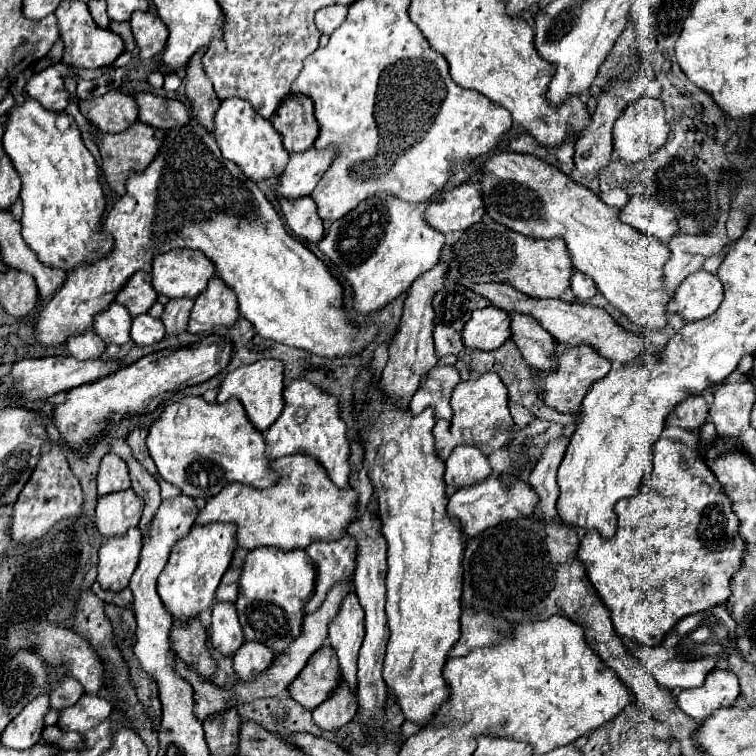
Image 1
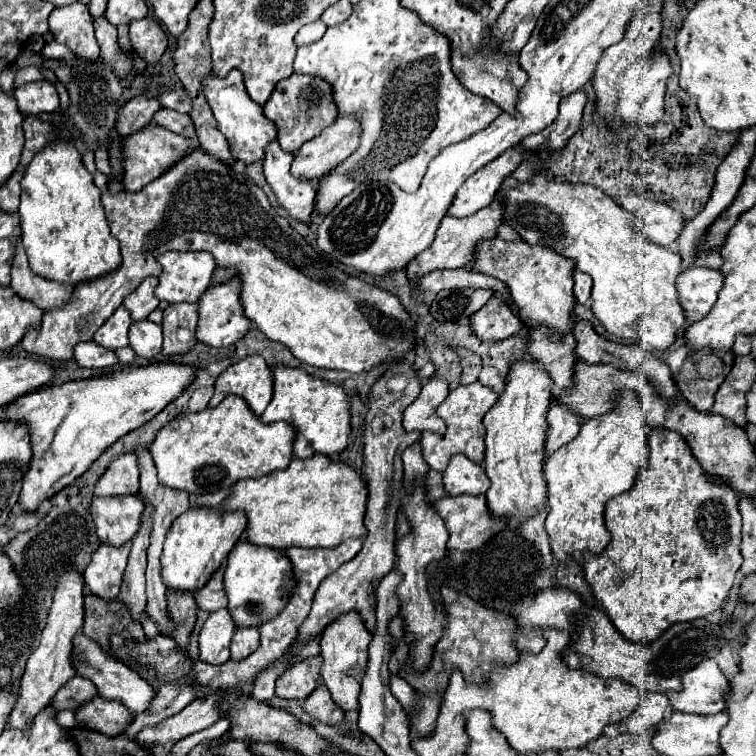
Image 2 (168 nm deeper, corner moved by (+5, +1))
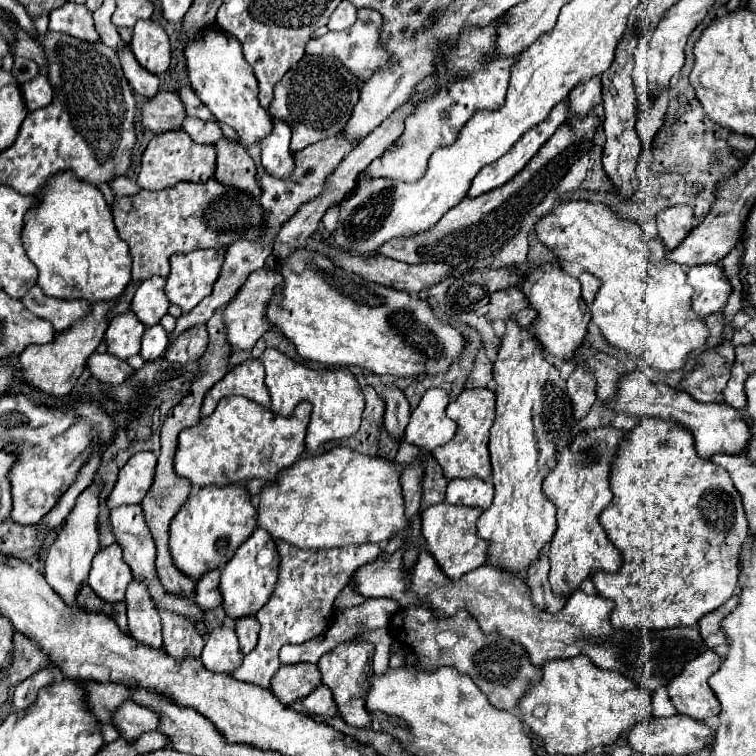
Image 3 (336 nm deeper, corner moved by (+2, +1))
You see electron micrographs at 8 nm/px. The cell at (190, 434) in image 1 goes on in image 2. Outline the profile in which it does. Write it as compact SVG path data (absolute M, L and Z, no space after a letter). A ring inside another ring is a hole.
M228 395L218 407L206 407L200 413L184 413L178 419L170 421L158 435L156 441L150 447L150 453L154 457L158 479L164 485L170 485L174 489L182 489L188 493L214 493L218 489L228 489L240 479L248 477L262 477L276 469L286 469L292 461L292 443L294 443L294 429L290 425L274 423L266 425L258 415L252 413L252 409L246 405L246 401L238 395Z

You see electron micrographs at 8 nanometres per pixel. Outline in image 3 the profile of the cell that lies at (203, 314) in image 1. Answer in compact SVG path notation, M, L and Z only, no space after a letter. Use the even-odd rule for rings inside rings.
M257 269L253 271L247 281L243 283L243 287L237 291L237 295L231 299L231 303L225 305L223 309L223 319L225 319L225 333L227 333L227 341L231 347L235 349L251 349L257 339L271 327L267 323L267 315L265 315L265 309L267 309L267 301L271 299L273 291L281 287L281 275L273 269Z

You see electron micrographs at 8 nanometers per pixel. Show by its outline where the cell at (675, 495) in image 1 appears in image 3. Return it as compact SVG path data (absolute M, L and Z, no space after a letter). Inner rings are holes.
M641 419L641 425L637 425L633 431L627 433L625 441L619 447L617 459L613 463L613 471L611 471L611 491L613 491L613 501L607 505L607 509L601 513L599 523L603 525L603 529L607 531L609 539L613 541L613 545L621 551L623 557L623 565L619 567L619 571L615 573L593 573L591 581L597 589L597 593L605 599L611 599L615 603L615 609L611 611L611 625L617 629L671 629L671 627L695 627L699 623L699 619L711 611L715 611L717 607L721 607L733 593L737 587L737 577L739 577L739 555L741 555L741 545L745 541L745 537L749 535L747 531L747 519L745 519L745 511L741 505L741 497L727 473L727 469L705 461L701 457L697 457L695 453L695 445L693 445L693 435L675 423L663 421L663 419Z

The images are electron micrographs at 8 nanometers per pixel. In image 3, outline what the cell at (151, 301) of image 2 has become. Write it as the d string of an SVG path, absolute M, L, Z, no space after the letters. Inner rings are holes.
M151 277L139 285L139 289L133 295L131 311L137 315L137 319L149 327L159 323L159 319L167 313L169 301L163 293L165 279L163 277Z

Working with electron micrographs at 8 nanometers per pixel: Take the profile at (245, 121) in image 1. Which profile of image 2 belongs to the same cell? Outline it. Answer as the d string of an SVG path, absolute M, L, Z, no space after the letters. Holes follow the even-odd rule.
M232 69L226 77L214 77L214 73L210 73L210 75L206 75L206 81L202 81L202 93L206 95L206 101L218 121L218 129L228 139L230 151L236 157L236 161L240 161L244 165L262 161L264 147L276 139L276 125L264 117L262 107L258 103L254 103L250 99L250 95L246 93L242 73L238 73L238 69Z

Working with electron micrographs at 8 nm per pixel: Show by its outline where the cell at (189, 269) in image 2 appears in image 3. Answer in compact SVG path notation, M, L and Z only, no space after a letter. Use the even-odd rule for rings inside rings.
M201 249L185 255L173 255L171 271L165 285L165 295L171 303L183 311L191 311L201 299L205 299L219 275L223 251Z

